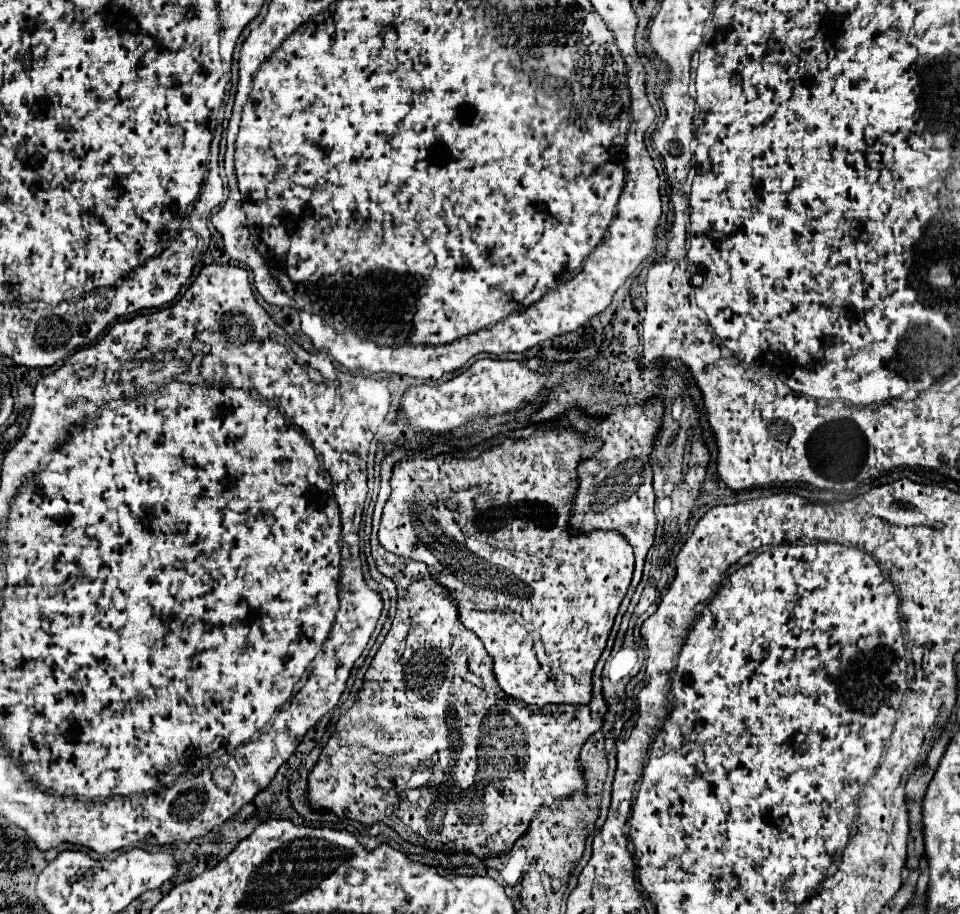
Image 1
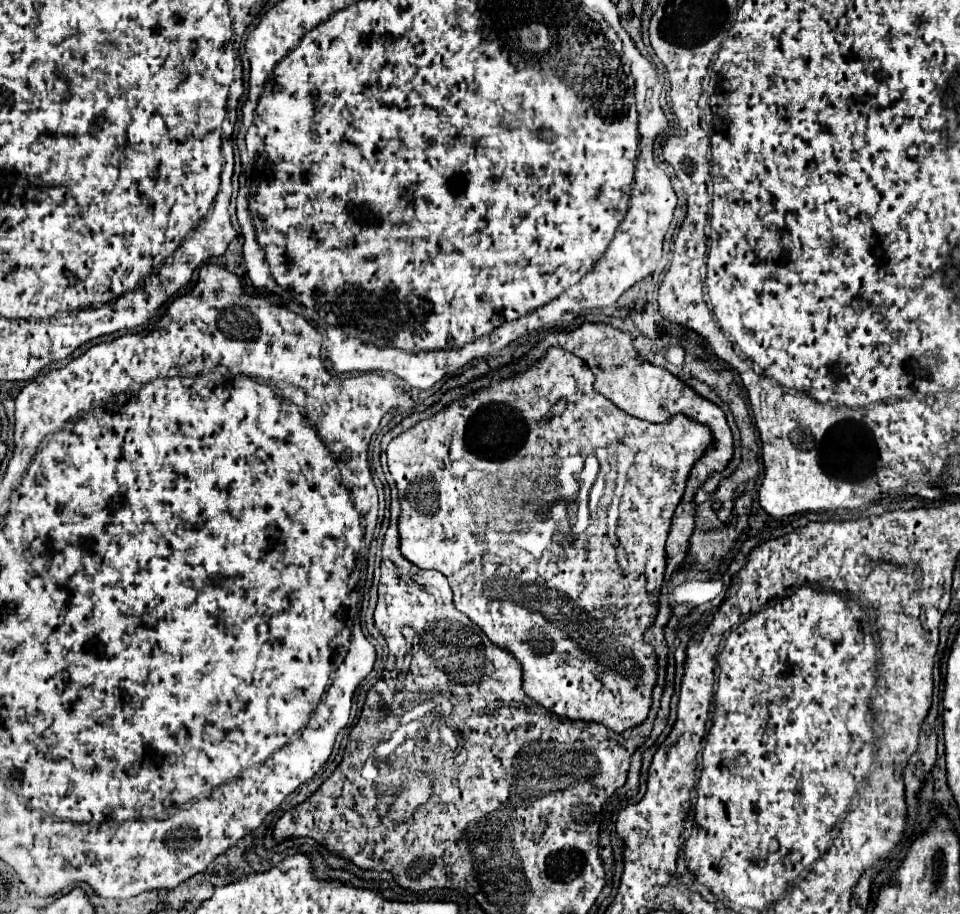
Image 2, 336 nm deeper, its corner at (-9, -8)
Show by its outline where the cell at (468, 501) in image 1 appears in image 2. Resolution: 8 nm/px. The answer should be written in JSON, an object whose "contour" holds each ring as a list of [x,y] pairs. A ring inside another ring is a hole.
{"contour":[[[548,348],[548,350],[546,350],[546,354],[544,354],[544,358],[540,358],[536,364],[532,364],[528,370],[518,372],[518,374],[514,374],[514,376],[510,376],[510,378],[504,378],[504,380],[492,382],[490,386],[480,388],[478,392],[474,392],[474,394],[470,394],[470,396],[464,396],[464,398],[460,398],[460,400],[456,400],[456,402],[448,404],[444,410],[440,410],[440,412],[438,412],[438,414],[434,414],[432,418],[420,420],[416,426],[412,426],[412,428],[404,430],[400,436],[396,436],[396,438],[388,444],[388,468],[390,468],[392,478],[394,478],[394,480],[396,480],[396,484],[398,484],[398,498],[400,498],[400,502],[402,502],[402,512],[400,512],[400,518],[398,518],[398,528],[400,528],[400,548],[402,548],[404,558],[406,558],[406,560],[410,560],[412,564],[416,564],[418,568],[424,568],[424,570],[426,570],[426,568],[428,568],[428,570],[432,568],[432,570],[442,572],[442,574],[448,578],[450,588],[452,588],[452,592],[454,592],[454,606],[456,606],[460,612],[464,612],[472,622],[476,622],[476,624],[482,628],[482,632],[484,632],[492,642],[496,642],[496,644],[498,644],[498,646],[502,646],[502,648],[508,648],[508,650],[510,650],[510,652],[514,652],[514,656],[520,660],[522,670],[524,670],[524,692],[526,692],[534,702],[538,702],[540,706],[544,706],[546,710],[550,710],[550,712],[554,712],[554,714],[558,714],[558,716],[564,716],[564,718],[570,718],[570,720],[598,722],[598,724],[604,724],[606,728],[610,728],[610,730],[614,730],[614,732],[622,734],[622,732],[626,732],[626,730],[630,730],[630,728],[634,728],[634,726],[642,724],[642,722],[648,718],[648,712],[650,712],[650,706],[652,706],[652,690],[654,690],[654,686],[656,686],[656,678],[658,678],[658,656],[654,654],[652,644],[644,642],[644,634],[646,634],[646,630],[648,630],[648,628],[654,624],[654,620],[656,620],[658,596],[660,596],[660,588],[662,588],[662,580],[664,580],[664,570],[666,570],[666,548],[664,548],[664,544],[666,544],[666,538],[668,538],[668,532],[670,532],[670,526],[672,526],[674,510],[676,510],[678,502],[680,502],[680,500],[682,500],[682,496],[684,496],[684,488],[686,488],[686,482],[688,482],[690,470],[694,468],[696,460],[698,460],[698,458],[708,450],[708,446],[712,446],[712,434],[710,434],[710,428],[708,428],[706,424],[700,424],[700,422],[696,422],[696,420],[692,420],[692,418],[688,418],[688,416],[684,416],[684,414],[676,414],[676,416],[672,416],[668,422],[662,422],[662,424],[650,424],[650,422],[646,422],[646,420],[638,420],[638,418],[634,418],[634,416],[626,414],[624,410],[620,410],[616,404],[612,404],[612,402],[610,402],[608,398],[604,398],[602,394],[598,394],[598,392],[592,388],[592,380],[594,380],[594,374],[592,374],[592,372],[590,372],[590,368],[584,364],[584,360],[580,360],[578,356],[570,354],[568,350],[562,350],[562,348]],[[573,455],[580,455],[584,458],[585,462],[582,472],[597,472],[599,475],[598,477],[601,478],[601,480],[606,480],[605,489],[607,489],[609,493],[610,491],[612,493],[612,503],[607,503],[606,508],[599,506],[596,520],[593,520],[593,524],[596,526],[602,524],[602,537],[588,537],[586,542],[586,540],[582,540],[581,534],[577,535],[577,540],[567,540],[566,544],[554,542],[554,540],[540,540],[538,528],[532,528],[532,524],[534,524],[534,522],[544,522],[544,520],[546,520],[544,516],[546,516],[546,512],[550,510],[550,506],[558,502],[556,488],[548,488],[548,478],[552,478],[552,472],[548,472],[548,468],[552,468],[552,460]],[[604,534],[608,536],[608,540],[610,540],[610,544],[614,546],[616,554],[610,554],[610,552],[602,550],[602,538],[604,538]],[[486,556],[492,556],[492,558],[496,558],[496,556],[504,556],[504,566],[500,566],[500,560],[484,562],[484,560],[488,560]]]}

